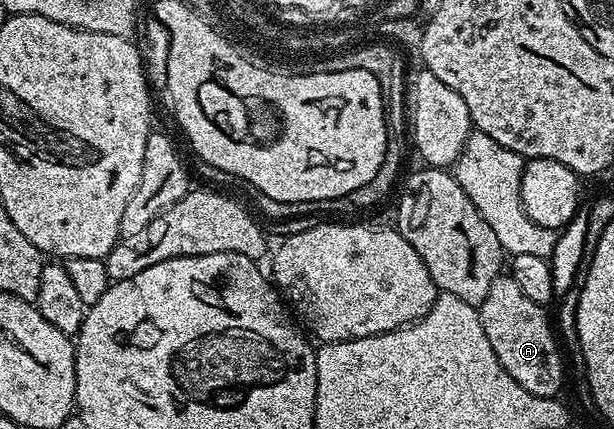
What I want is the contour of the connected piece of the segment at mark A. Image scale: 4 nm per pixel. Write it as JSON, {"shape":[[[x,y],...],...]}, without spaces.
{"shape":[[[503,275],[495,279],[492,287],[488,287],[488,295],[484,295],[484,303],[477,306],[480,315],[480,323],[484,323],[484,335],[488,335],[488,343],[492,343],[492,351],[496,351],[496,359],[524,387],[524,391],[532,391],[532,395],[541,397],[558,397],[562,389],[562,353],[558,350],[558,341],[554,338],[554,329],[550,326],[550,317],[543,306],[532,303],[524,291],[520,291],[520,286],[516,284],[516,279],[509,275]]]}

